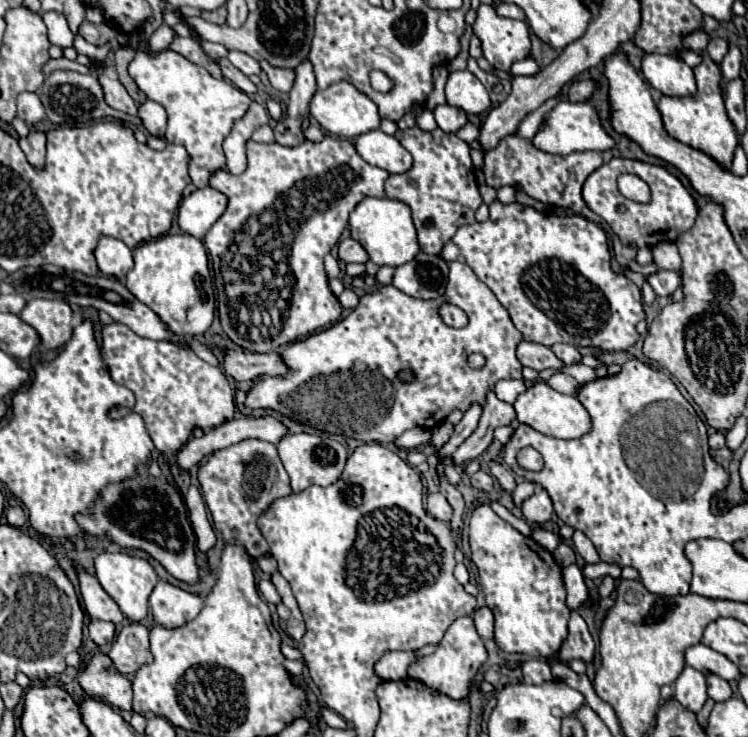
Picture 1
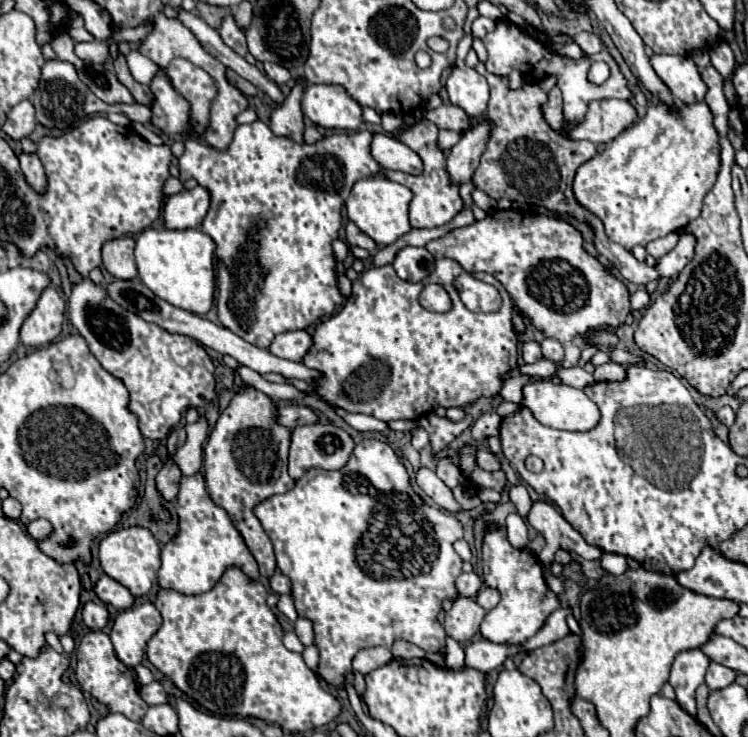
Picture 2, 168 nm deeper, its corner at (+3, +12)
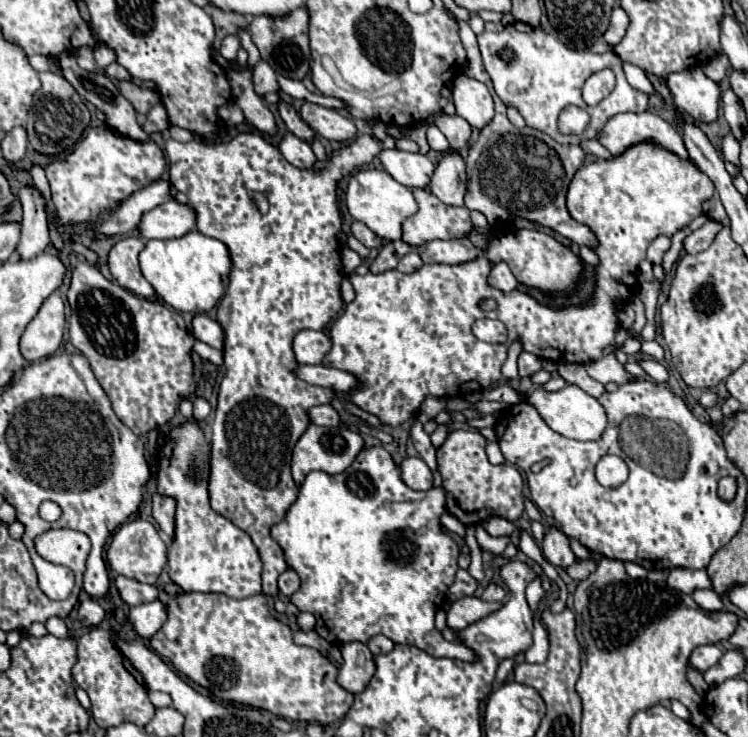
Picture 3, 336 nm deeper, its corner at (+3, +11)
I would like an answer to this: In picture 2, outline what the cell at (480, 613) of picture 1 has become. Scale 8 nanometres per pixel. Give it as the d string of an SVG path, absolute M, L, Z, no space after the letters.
M483 586L483 588L477 592L475 602L477 602L481 608L491 610L491 608L495 608L495 606L497 606L497 602L499 602L499 592L497 592L497 590L493 590L493 588Z

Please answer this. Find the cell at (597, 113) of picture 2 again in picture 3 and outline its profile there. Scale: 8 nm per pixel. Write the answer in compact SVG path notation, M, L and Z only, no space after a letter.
M649 111L621 113L611 117L607 125L599 131L597 141L605 145L613 155L625 153L631 145L651 141L661 149L671 149L675 155L689 159L689 153L683 145L683 137L679 137L679 131Z

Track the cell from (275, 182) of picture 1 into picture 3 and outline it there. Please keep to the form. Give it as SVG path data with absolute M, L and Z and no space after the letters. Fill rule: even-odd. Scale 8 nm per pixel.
M241 133L227 143L199 139L189 143L175 139L165 141L171 183L177 191L183 191L189 197L189 205L195 211L197 229L207 237L223 241L229 247L233 259L229 287L217 309L217 321L225 331L223 367L227 373L219 385L211 431L209 495L213 511L229 519L239 529L247 531L257 545L263 561L263 595L279 595L277 577L287 569L283 549L273 541L269 529L285 517L299 493L299 487L295 485L289 469L291 451L295 441L311 423L309 409L331 403L335 397L335 391L309 385L295 375L299 363L293 353L295 333L303 329L323 331L327 323L333 321L343 309L343 267L339 257L341 245L337 241L337 233L341 231L341 213L337 207L335 183L351 169L371 163L371 159L383 149L394 148L395 143L396 139L391 136L385 141L377 141L369 135L361 135L341 151L335 151L329 161L317 161L313 169L303 171L287 163L279 149L265 141L265 137L259 133ZM257 197L265 197L265 213L261 213Z

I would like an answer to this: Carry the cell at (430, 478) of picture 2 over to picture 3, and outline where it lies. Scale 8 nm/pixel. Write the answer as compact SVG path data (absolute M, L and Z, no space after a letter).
M405 457L399 463L399 473L403 483L415 491L427 491L433 487L433 473L419 457Z

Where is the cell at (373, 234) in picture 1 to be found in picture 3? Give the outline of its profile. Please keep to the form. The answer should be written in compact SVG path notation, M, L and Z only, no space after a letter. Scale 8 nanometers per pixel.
M359 169L349 181L345 193L345 205L355 221L363 221L373 233L377 233L385 241L401 239L403 221L417 211L417 201L413 197L413 191L395 181L383 169Z

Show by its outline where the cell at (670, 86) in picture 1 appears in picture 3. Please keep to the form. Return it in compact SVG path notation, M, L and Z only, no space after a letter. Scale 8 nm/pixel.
M699 67L671 73L667 87L673 93L675 105L695 121L713 123L717 119L721 89Z

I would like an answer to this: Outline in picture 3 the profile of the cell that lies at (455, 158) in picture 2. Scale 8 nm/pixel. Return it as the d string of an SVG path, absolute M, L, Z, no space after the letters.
M445 153L435 169L429 191L445 205L463 207L465 185L465 161L457 153Z

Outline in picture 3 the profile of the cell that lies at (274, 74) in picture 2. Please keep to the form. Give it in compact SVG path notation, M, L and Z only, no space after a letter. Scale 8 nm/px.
M259 61L259 65L255 67L253 71L253 83L255 83L255 93L263 99L269 91L279 91L279 85L277 85L277 75L275 71L271 69L269 63L265 61Z

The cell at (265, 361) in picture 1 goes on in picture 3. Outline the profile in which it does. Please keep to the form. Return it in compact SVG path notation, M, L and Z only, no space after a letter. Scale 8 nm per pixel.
M299 331L293 341L293 351L299 363L305 365L319 365L323 357L331 351L331 337L323 331Z

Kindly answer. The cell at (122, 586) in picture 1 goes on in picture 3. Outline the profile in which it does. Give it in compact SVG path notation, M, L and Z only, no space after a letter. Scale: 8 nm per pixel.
M137 517L117 529L117 533L113 535L111 547L107 551L107 559L109 559L111 569L119 575L137 579L141 583L157 583L157 579L167 563L167 545L159 537L159 531L155 529L153 523Z

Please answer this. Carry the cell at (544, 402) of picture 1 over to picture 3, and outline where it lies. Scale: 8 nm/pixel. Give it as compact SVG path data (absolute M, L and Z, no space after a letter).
M567 385L555 393L547 393L545 389L539 387L537 391L533 391L531 397L527 397L527 401L541 413L541 417L553 431L557 431L569 439L597 441L607 427L607 415L605 415L603 405L595 397L591 397L583 389L579 389L577 385Z

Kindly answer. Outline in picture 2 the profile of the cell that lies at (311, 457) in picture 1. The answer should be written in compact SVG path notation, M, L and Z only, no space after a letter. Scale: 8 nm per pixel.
M307 424L291 430L291 446L289 446L289 476L299 480L307 470L321 468L321 470L339 470L347 464L351 450L355 448L353 438L343 430L335 428L333 424Z

